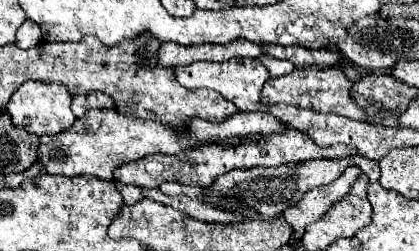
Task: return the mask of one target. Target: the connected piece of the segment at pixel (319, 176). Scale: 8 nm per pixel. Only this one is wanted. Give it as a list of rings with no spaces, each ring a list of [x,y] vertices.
[[[351,155],[345,159],[309,159],[303,161],[301,165],[279,165],[279,167],[255,167],[255,169],[233,169],[221,177],[217,177],[215,185],[209,191],[203,191],[199,187],[189,187],[189,185],[181,185],[181,183],[161,183],[159,189],[165,195],[171,197],[179,197],[179,195],[189,195],[189,197],[201,197],[203,193],[209,195],[213,201],[221,199],[221,197],[239,197],[245,205],[253,207],[261,217],[265,219],[273,219],[279,213],[283,213],[287,207],[297,205],[301,201],[301,197],[315,187],[321,185],[329,185],[333,183],[347,167],[359,167],[371,181],[379,179],[379,165],[375,161],[363,159],[359,155]]]

